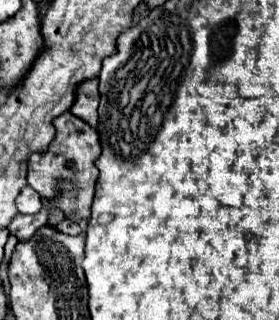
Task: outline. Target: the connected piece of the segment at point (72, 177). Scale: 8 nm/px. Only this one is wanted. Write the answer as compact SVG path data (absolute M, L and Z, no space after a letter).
M63 113L53 121L57 129L57 137L51 141L51 147L43 151L43 155L31 155L29 159L29 173L27 183L47 201L55 199L55 205L65 213L67 219L81 223L87 221L91 215L91 203L93 203L93 191L97 183L97 167L95 159L101 155L101 143L99 135L93 127L83 123L83 119L75 117L73 113Z

